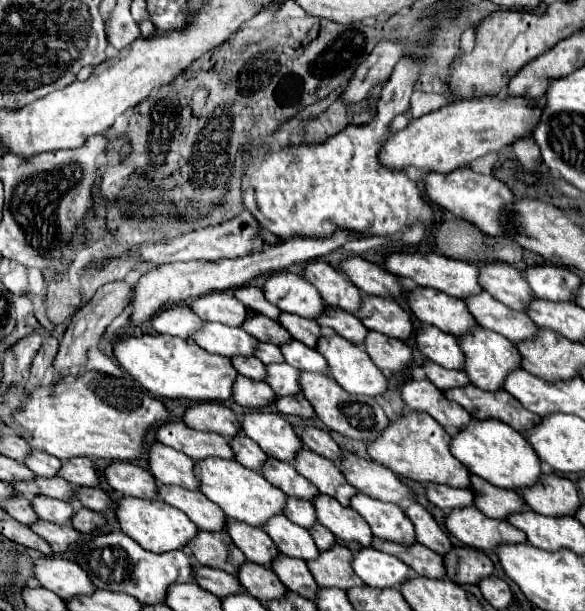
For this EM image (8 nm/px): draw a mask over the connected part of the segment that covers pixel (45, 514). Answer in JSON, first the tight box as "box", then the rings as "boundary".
{"box":[32,495,74,523],"boundary":[[[36,495],[32,499],[32,507],[40,519],[52,523],[70,523],[74,515],[74,507],[68,501],[60,501],[44,495]]]}

